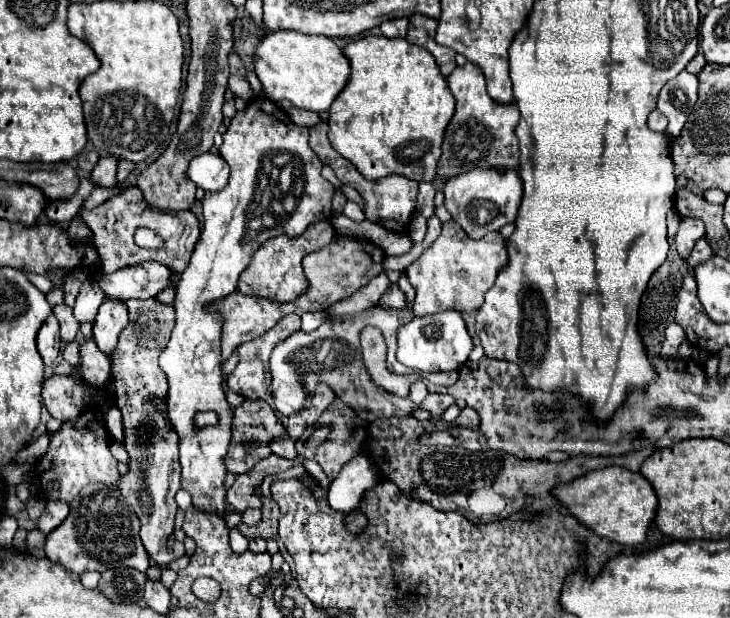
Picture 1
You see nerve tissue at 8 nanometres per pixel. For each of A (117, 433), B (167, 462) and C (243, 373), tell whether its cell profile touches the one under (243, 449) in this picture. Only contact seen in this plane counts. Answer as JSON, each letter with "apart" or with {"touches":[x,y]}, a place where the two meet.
{"A":"apart","B":"apart","C":{"touches":[263,401]}}

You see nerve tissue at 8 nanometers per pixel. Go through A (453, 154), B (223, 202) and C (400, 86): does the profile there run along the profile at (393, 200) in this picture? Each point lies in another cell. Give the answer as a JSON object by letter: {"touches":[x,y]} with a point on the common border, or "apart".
{"A":"apart","B":{"touches":[312,149]},"C":{"touches":[357,168]}}

